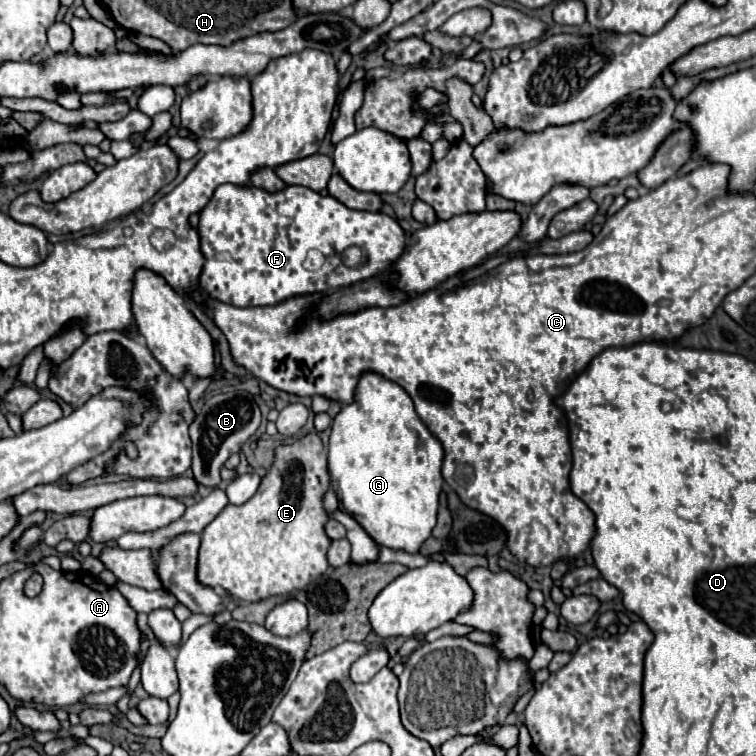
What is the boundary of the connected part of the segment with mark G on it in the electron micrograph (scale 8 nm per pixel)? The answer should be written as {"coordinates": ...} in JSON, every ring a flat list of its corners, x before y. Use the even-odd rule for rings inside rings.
{"coordinates":[[374,371,362,373,352,403,342,405,332,421,328,443,328,471,340,507,344,507,346,513,350,513,378,545,418,553,420,545,432,535,438,513,438,495,444,485,440,473,442,457,444,449,440,441,416,415,410,395,398,383,384,379],[418,441,424,441,424,447,420,447]]}

